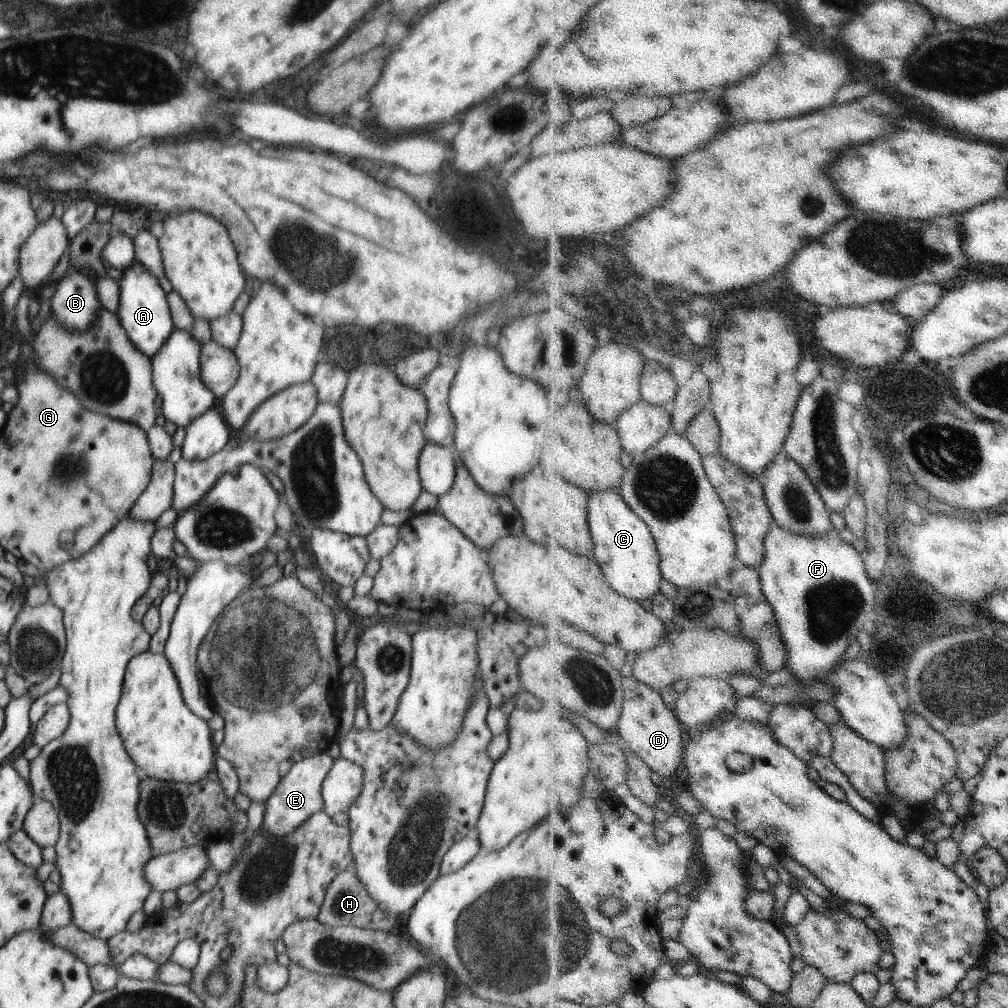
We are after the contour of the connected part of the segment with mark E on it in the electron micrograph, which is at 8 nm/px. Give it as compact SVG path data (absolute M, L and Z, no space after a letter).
M327 751L309 754L306 758L294 763L265 802L266 809L260 828L270 837L287 837L313 814L322 811L322 783L333 764L334 760Z

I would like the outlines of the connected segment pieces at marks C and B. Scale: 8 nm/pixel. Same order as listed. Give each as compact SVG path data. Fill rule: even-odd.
M610 489L590 496L591 531L597 546L597 561L620 594L639 601L652 600L662 591L663 558L651 526L626 502L620 490Z
M74 270L70 276L58 280L58 289L51 298L51 314L66 328L78 328L78 330L88 330L90 324L94 322L96 310L102 309L99 296L95 289L94 276L82 270Z

